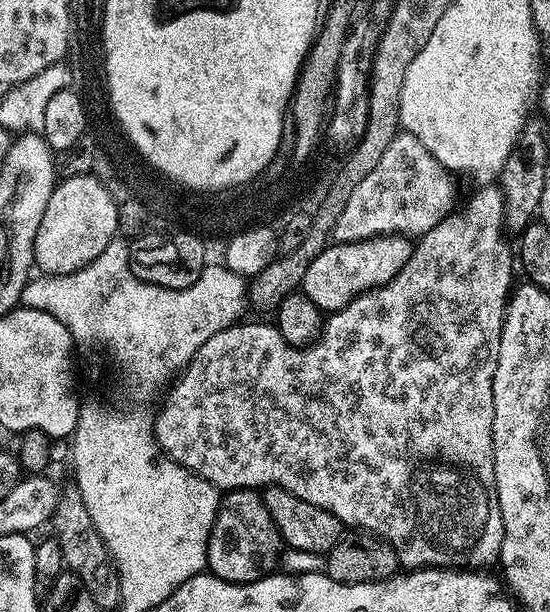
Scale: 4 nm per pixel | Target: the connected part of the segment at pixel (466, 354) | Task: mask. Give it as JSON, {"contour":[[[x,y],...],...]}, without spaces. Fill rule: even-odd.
{"contour":[[[487,183],[472,195],[467,201],[467,206],[463,210],[452,211],[446,219],[441,223],[437,223],[437,227],[433,227],[429,232],[422,234],[418,238],[417,244],[411,253],[411,258],[400,269],[400,273],[384,285],[377,286],[365,293],[352,299],[347,306],[332,312],[326,318],[323,335],[315,342],[314,345],[307,346],[306,349],[298,349],[289,343],[285,343],[285,339],[281,339],[278,329],[274,324],[267,325],[243,325],[244,323],[236,323],[227,329],[217,331],[217,335],[213,335],[213,339],[209,339],[209,343],[202,345],[193,355],[193,359],[187,368],[179,374],[174,382],[171,394],[167,397],[167,402],[163,405],[160,413],[154,414],[155,419],[155,439],[162,447],[164,453],[168,457],[175,460],[178,465],[183,465],[199,477],[206,479],[208,486],[215,485],[222,491],[230,491],[233,489],[253,489],[262,491],[269,485],[276,485],[285,491],[289,491],[293,495],[297,495],[301,499],[305,499],[309,503],[313,503],[317,507],[321,507],[325,511],[329,511],[333,515],[337,515],[337,519],[341,519],[344,526],[354,527],[359,531],[374,533],[382,541],[387,541],[393,547],[393,551],[397,555],[400,566],[404,570],[414,571],[417,569],[458,569],[460,571],[483,571],[488,567],[494,566],[499,560],[499,552],[501,551],[501,539],[503,538],[503,520],[501,519],[501,507],[497,499],[497,487],[495,486],[495,448],[493,447],[493,375],[497,371],[497,355],[501,351],[501,331],[503,330],[503,319],[507,302],[509,300],[509,290],[511,285],[511,261],[513,265],[513,249],[503,242],[505,231],[503,227],[503,193],[499,190],[498,184]]]}

